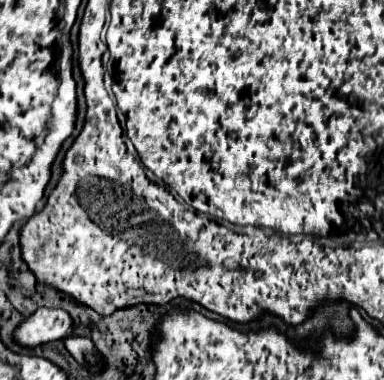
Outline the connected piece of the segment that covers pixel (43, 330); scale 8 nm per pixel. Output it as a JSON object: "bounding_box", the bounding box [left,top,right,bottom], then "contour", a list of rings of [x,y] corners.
{"bounding_box":[16,307,72,347],"contour":[[[40,307],[34,315],[16,327],[16,341],[22,347],[38,347],[44,343],[60,341],[70,327],[72,319],[64,309]]]}

